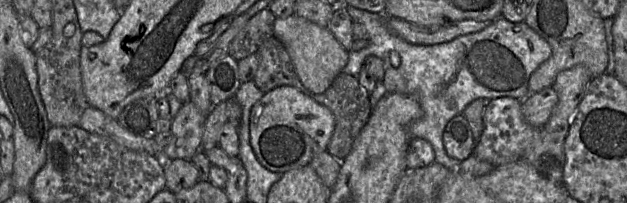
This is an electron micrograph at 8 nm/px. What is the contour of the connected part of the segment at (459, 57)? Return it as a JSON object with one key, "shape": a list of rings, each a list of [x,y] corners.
{"shape":[[[499,17],[491,21],[481,31],[459,36],[452,41],[435,45],[417,45],[407,49],[406,52],[398,49],[390,49],[388,60],[383,59],[386,68],[390,68],[384,74],[383,84],[387,93],[400,93],[411,95],[418,99],[423,109],[423,115],[410,123],[408,133],[410,138],[424,138],[428,140],[435,151],[435,162],[445,166],[450,171],[458,169],[463,174],[483,176],[491,172],[494,166],[473,156],[473,154],[461,162],[451,158],[444,146],[443,133],[448,122],[456,115],[463,114],[465,108],[476,99],[493,100],[503,97],[512,97],[520,101],[529,95],[529,79],[532,73],[541,63],[551,55],[549,43],[538,35],[525,22],[511,22]]]}

